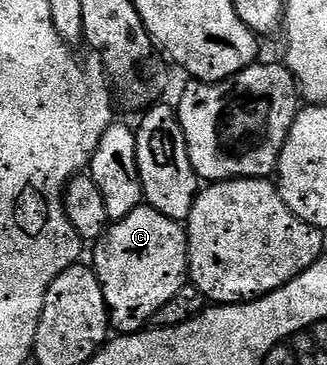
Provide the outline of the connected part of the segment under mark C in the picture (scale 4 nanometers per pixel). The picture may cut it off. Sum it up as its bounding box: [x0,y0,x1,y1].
[92,204,188,334]

